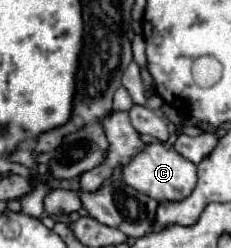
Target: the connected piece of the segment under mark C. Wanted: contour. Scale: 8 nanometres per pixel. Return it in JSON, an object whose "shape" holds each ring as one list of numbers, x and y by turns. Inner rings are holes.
{"shape":[[149,144,141,154,137,154,137,158,133,158,133,162,129,162,129,166,123,168,123,180,127,186,149,194,157,202,181,202,197,184,197,166,163,144]]}

